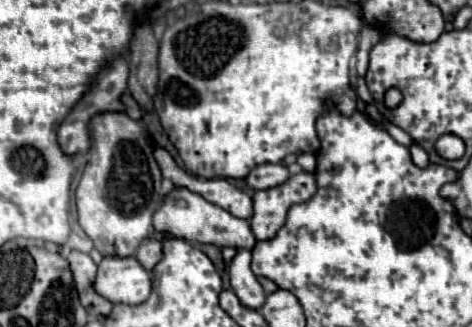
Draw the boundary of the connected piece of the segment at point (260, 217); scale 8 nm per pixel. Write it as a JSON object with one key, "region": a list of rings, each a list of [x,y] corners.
{"region":[[[314,173],[292,175],[282,185],[254,193],[254,215],[250,219],[252,231],[258,241],[272,239],[286,221],[286,213],[294,203],[308,201],[316,193]]]}

